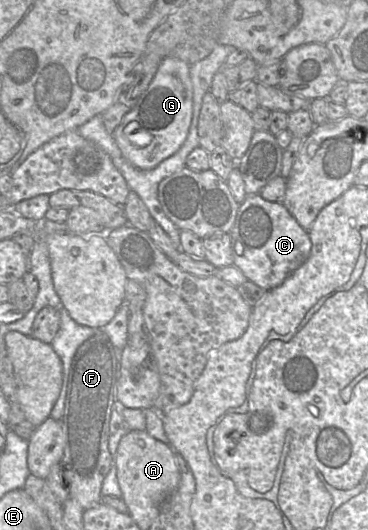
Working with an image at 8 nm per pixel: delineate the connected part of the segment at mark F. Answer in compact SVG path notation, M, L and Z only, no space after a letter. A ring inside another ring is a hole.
M100 329L85 340L71 357L68 370L63 366L64 413L62 422L67 434L67 443L61 465L64 468L70 498L83 509L89 509L101 504L102 484L105 476L113 468L113 456L109 450L110 421L113 410L120 412L124 407L117 400L117 386L121 371L121 350L116 348L112 340Z

